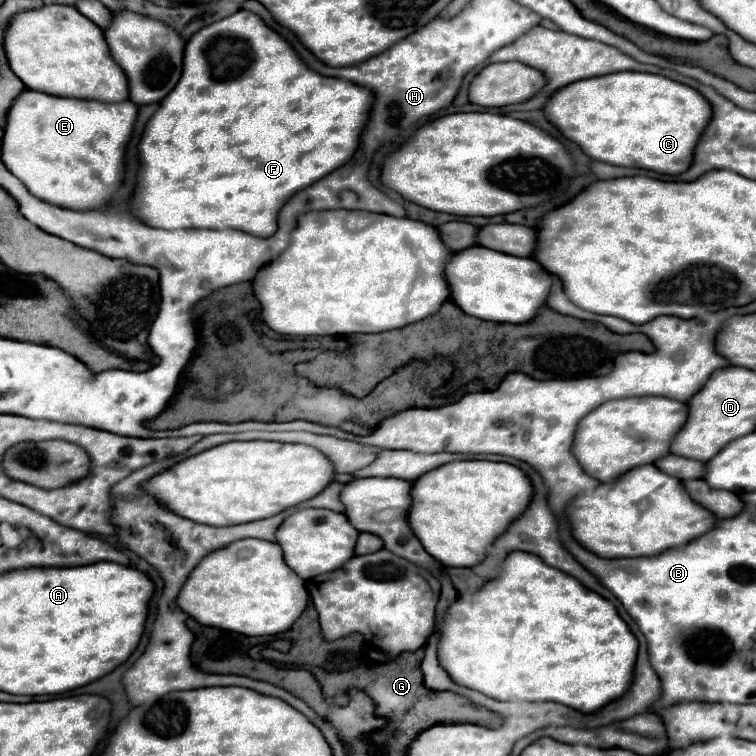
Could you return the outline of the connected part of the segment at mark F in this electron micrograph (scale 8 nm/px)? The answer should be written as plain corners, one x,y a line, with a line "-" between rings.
239,10
219,22
201,28
185,44
181,80
177,82
177,88
161,102
161,108
153,114
153,118
147,122
141,138
141,170
137,190
131,200
131,210
137,214
139,220
151,224
153,228
231,228
249,232
253,236
273,236
273,232
277,232
279,210
291,196
319,182
333,170
345,166
355,156
361,142
361,128
365,128
365,120
369,120
369,104
373,104
373,92
369,92
369,88
361,88
359,84
349,84
347,80
327,78
319,72
313,72
279,32
271,30
257,14
249,10

